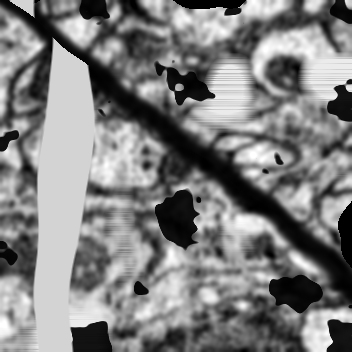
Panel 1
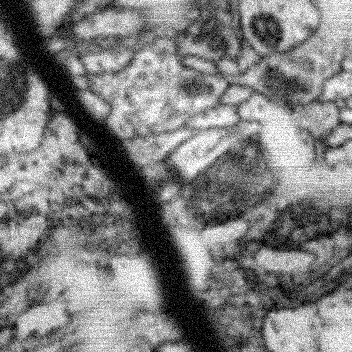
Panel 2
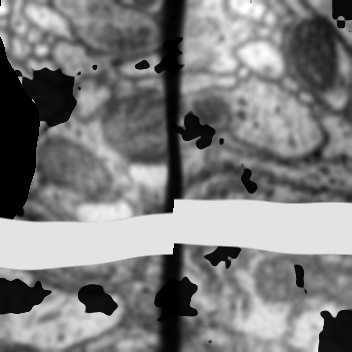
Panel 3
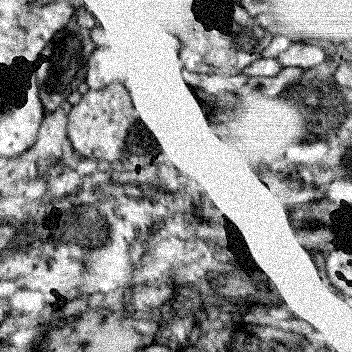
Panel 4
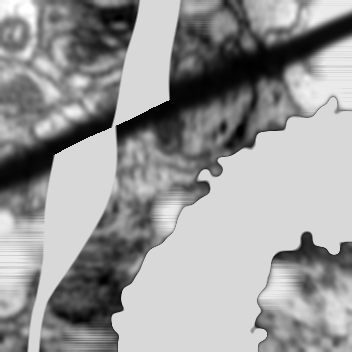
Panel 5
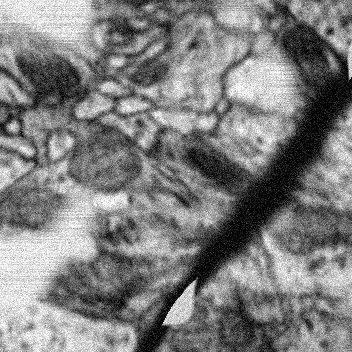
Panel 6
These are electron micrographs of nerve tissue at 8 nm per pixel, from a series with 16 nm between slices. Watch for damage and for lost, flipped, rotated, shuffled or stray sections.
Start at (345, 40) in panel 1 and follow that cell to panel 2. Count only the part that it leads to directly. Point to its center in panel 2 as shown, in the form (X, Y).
(297, 77)

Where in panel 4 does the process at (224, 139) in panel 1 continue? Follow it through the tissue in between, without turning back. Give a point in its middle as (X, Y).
(281, 43)

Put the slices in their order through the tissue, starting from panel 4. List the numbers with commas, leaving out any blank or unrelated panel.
4, 6, 5, 2, 3, 1

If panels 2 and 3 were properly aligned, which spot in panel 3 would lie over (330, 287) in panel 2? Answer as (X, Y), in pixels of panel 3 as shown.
(56, 280)

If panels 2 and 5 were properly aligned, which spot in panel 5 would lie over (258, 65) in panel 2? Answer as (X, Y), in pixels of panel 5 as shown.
(36, 75)

